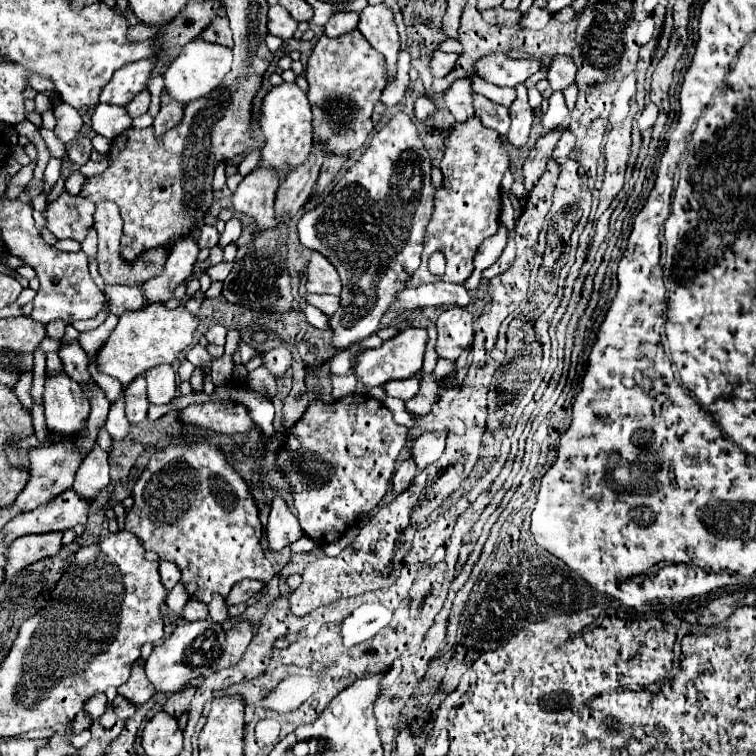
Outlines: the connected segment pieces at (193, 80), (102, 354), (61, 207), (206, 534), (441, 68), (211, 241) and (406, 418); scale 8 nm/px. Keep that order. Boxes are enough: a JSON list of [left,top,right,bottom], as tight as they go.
[[165,40,231,104],[97,304,199,384],[45,192,95,242],[125,446,275,604],[431,50,457,78],[197,224,219,250],[383,396,415,429]]

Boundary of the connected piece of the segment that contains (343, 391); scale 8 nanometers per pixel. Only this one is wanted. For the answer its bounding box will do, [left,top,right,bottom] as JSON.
[331,376,357,398]

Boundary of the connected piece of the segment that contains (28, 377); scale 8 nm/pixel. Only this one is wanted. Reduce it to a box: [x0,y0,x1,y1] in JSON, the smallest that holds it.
[15,372,33,408]

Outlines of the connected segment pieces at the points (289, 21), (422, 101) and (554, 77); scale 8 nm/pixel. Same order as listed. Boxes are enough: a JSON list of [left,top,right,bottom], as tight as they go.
[[267,4,297,40],[415,96,437,122],[547,56,577,90]]

